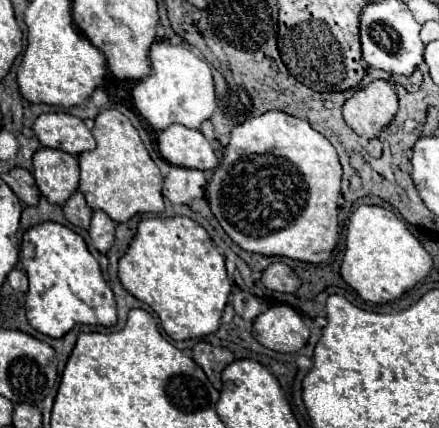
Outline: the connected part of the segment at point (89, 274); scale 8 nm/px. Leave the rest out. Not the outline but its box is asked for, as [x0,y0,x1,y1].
[20,221,116,337]

